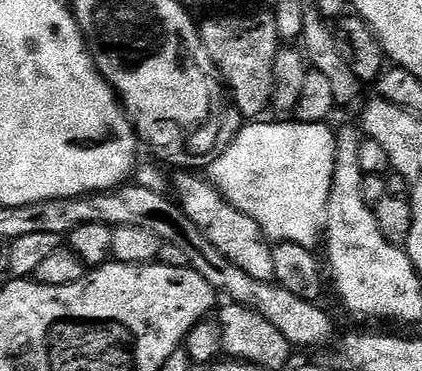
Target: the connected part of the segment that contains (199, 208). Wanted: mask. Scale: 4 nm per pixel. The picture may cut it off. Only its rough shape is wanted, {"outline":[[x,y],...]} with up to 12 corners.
{"outline":[[208,177],[171,182],[185,215],[223,256],[274,281],[260,224],[236,210]]}

